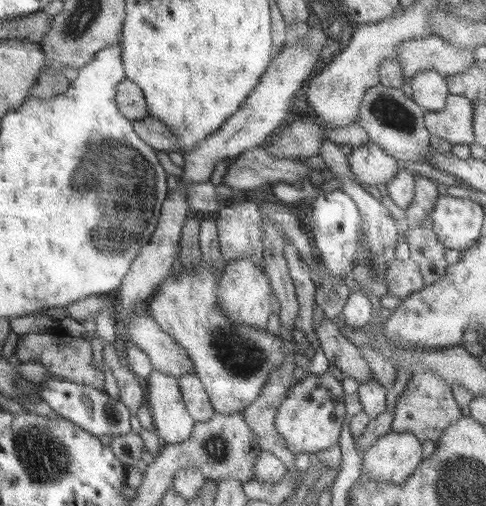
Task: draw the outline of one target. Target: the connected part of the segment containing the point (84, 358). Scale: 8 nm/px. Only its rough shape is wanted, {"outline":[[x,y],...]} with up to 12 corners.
{"outline":[[19,335],[17,356],[53,378],[104,390],[92,344],[75,336]]}

